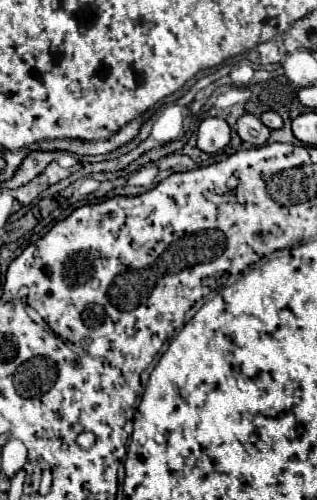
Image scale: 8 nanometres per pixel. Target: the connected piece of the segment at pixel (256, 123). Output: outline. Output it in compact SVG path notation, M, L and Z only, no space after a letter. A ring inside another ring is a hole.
M244 114L238 118L236 132L242 138L242 142L252 144L252 146L266 144L266 140L270 136L270 130L262 124L262 120L258 116L252 116L252 114Z

